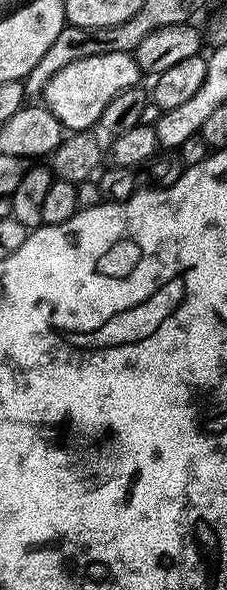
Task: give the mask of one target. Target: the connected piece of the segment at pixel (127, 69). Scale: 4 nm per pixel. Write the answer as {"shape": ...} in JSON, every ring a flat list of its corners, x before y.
{"shape":[[108,52,100,56,84,56,60,68,49,78,42,100,67,131,86,132,93,122,95,125,101,119,108,100,112,100,116,92,124,92,124,88,132,88,139,82,140,71,133,53]]}

